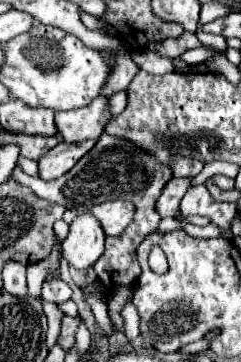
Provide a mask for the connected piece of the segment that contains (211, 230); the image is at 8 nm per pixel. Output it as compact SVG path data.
M178 220L178 222L180 222L182 229L187 234L196 238L215 238L223 234L223 232L212 223L201 227L183 222L182 220Z

